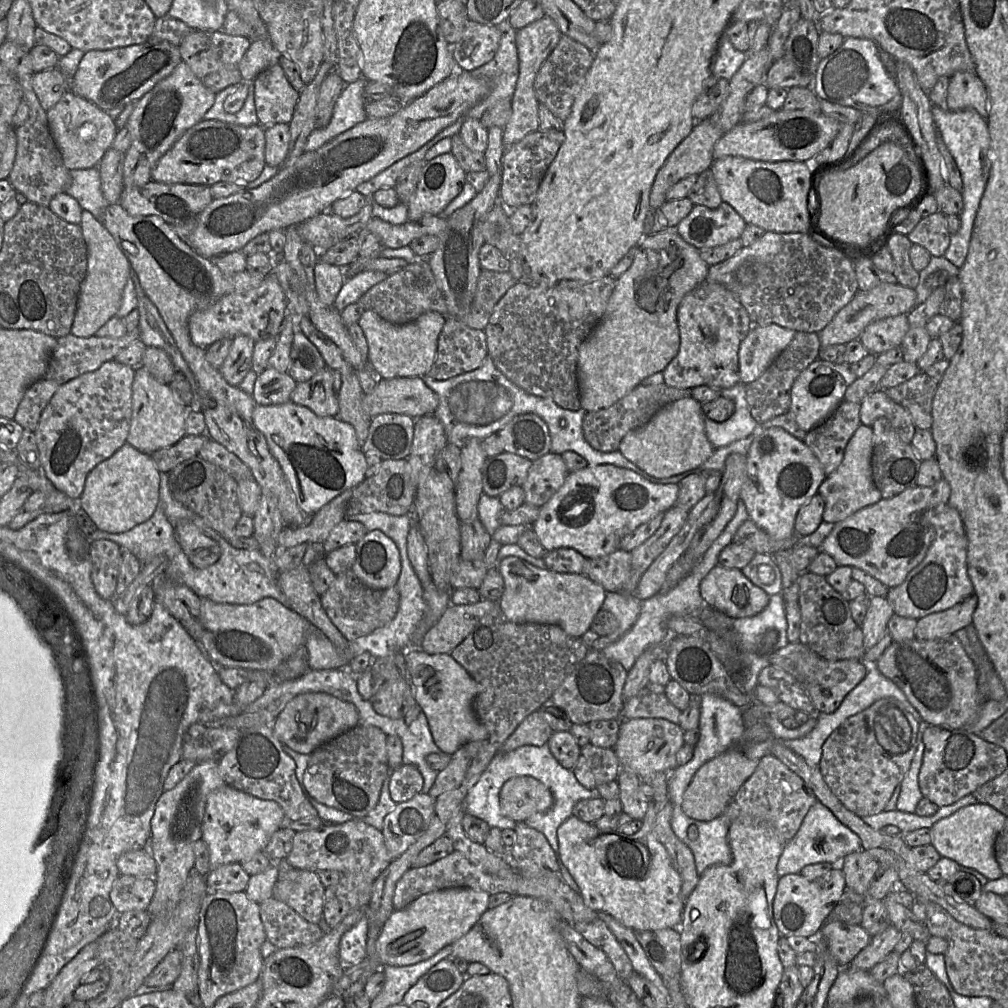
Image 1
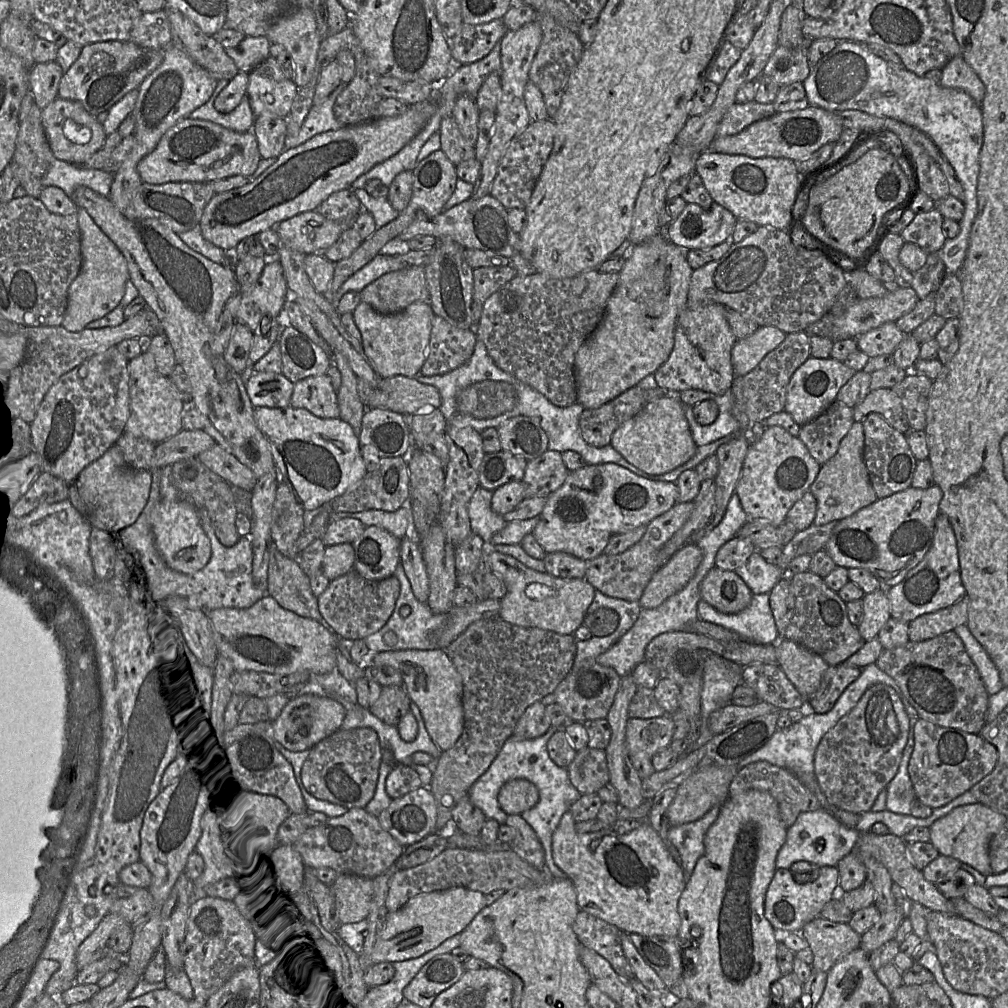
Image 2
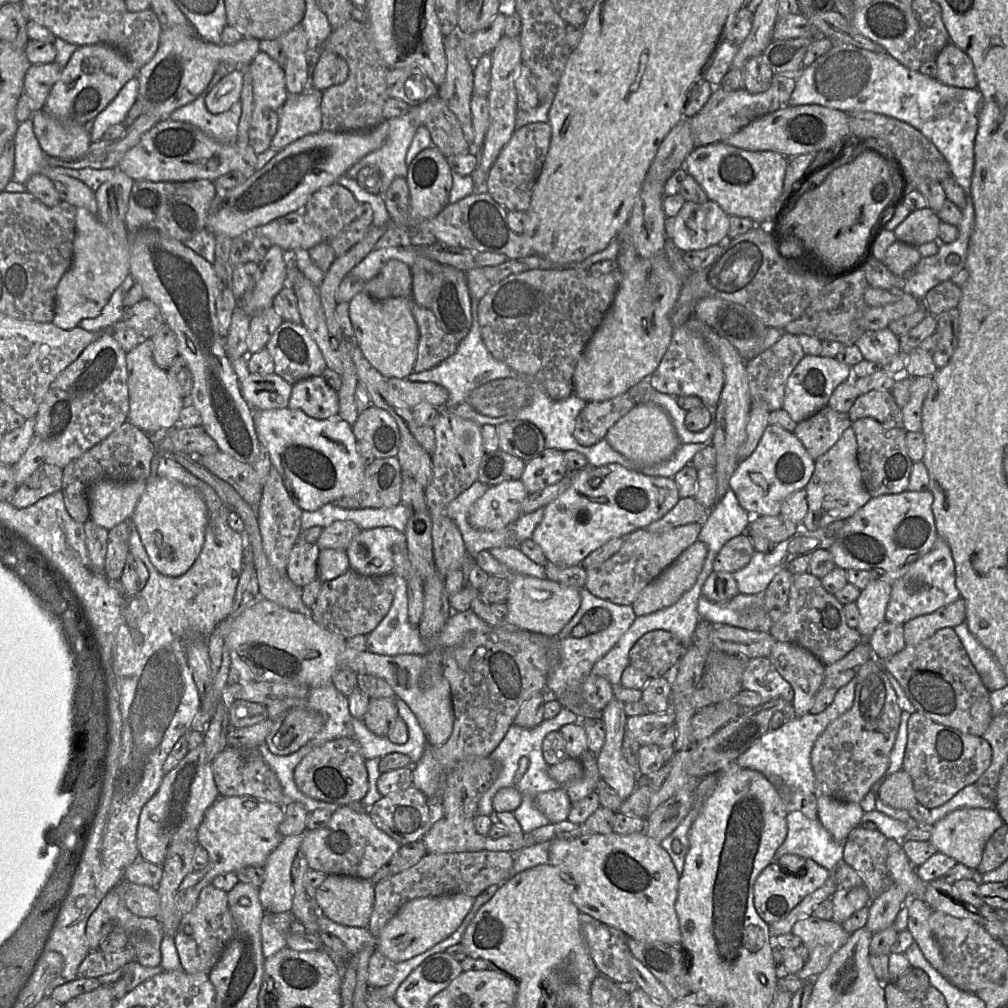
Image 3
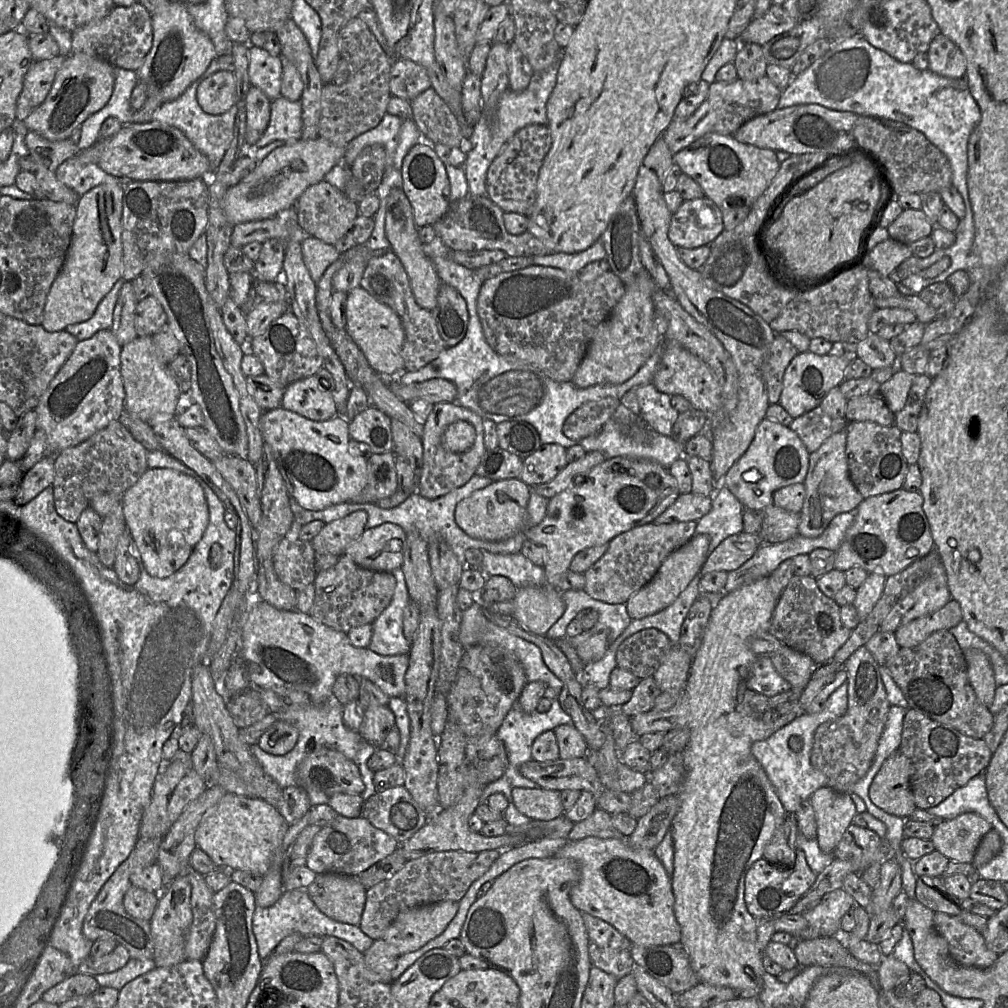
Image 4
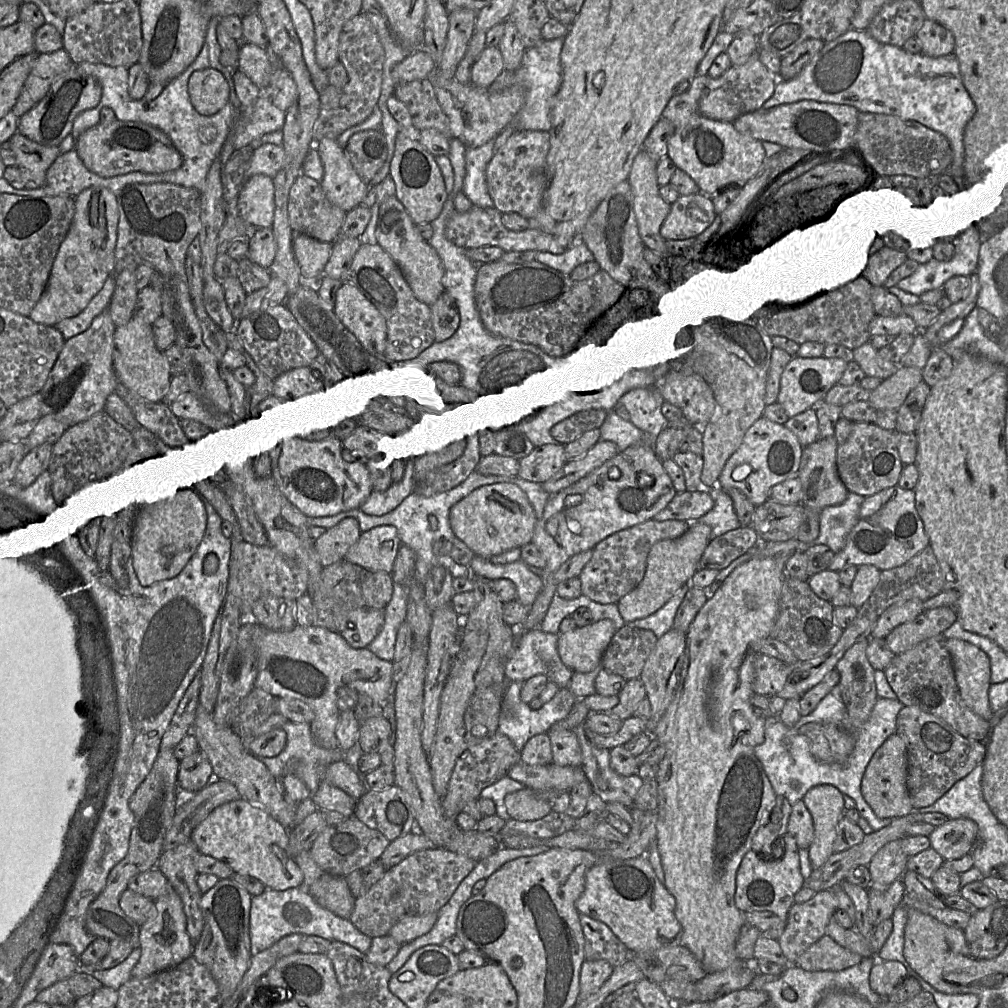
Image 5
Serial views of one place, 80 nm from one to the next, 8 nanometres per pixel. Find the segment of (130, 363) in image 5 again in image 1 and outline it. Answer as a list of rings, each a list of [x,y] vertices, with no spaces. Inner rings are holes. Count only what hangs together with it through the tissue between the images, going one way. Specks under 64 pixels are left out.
[[[143,366],[135,368],[132,382],[132,412],[126,443],[151,455],[177,443],[185,432],[186,407],[174,397],[169,384],[158,382]]]

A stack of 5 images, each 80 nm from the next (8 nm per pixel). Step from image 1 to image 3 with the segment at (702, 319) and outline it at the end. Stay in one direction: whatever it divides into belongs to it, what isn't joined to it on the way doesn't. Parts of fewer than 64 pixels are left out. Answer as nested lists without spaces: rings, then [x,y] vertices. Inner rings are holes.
[[[685,323],[675,328],[667,351],[650,377],[651,386],[656,391],[673,397],[696,396],[703,406],[711,409],[715,409],[719,403],[724,380],[720,359]]]

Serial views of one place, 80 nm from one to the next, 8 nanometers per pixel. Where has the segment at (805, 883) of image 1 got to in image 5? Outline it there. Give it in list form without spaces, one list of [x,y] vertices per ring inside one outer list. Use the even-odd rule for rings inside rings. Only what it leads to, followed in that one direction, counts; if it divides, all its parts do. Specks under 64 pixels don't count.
[[[786,831],[782,836],[784,851],[781,859],[769,861],[753,850],[743,857],[736,875],[734,901],[743,912],[769,911],[785,920],[790,907],[795,903],[795,894],[804,886],[805,878],[800,871],[800,849],[793,836]]]

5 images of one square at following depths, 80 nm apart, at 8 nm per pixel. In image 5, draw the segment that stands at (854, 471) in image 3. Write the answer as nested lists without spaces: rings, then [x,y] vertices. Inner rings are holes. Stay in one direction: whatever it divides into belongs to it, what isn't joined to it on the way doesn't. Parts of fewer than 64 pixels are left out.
[[[834,436],[818,439],[816,442],[803,448],[798,478],[802,486],[801,504],[804,508],[804,521],[798,529],[795,539],[809,543],[819,535],[819,521],[822,510],[828,506],[840,505],[849,493],[841,481],[836,466],[838,442]]]

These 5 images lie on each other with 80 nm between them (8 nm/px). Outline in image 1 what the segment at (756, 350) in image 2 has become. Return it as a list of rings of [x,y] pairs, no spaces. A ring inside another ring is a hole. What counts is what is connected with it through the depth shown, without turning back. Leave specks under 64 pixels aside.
[[[776,324],[753,326],[739,346],[740,382],[746,385],[758,379],[791,343],[795,333]]]

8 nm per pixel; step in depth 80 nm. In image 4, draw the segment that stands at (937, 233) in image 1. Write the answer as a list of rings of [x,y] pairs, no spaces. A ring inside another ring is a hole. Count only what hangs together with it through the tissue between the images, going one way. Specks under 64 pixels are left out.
[[[904,209],[886,229],[890,238],[910,245],[931,236],[934,225],[921,209]]]

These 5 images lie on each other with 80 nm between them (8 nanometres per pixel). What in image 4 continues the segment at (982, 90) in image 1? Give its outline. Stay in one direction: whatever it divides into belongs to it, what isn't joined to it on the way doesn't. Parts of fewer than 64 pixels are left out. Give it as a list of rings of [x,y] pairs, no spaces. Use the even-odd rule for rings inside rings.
[[[939,33],[927,50],[929,69],[947,78],[964,78],[966,59],[960,48],[947,36]]]

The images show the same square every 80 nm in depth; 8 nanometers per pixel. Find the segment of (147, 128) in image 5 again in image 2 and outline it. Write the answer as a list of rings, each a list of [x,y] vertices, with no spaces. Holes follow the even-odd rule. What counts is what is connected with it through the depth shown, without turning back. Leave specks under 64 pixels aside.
[[[186,118],[165,132],[156,148],[138,163],[137,171],[149,184],[210,183],[235,175],[250,177],[261,158],[252,130],[238,133],[210,121]]]

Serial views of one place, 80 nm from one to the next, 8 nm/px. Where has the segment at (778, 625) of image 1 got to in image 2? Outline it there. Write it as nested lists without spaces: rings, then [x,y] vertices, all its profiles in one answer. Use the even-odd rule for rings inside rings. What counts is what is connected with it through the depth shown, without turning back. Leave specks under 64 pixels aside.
[[[753,594],[747,608],[736,614],[717,611],[703,599],[697,605],[698,617],[727,628],[738,634],[741,640],[756,644],[775,644],[780,640],[769,604],[769,594]]]

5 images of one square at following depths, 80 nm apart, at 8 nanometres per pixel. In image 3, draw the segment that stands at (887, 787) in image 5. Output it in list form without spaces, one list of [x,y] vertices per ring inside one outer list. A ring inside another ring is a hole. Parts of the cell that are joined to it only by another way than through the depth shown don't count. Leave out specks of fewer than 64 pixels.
[[[904,769],[887,774],[873,790],[879,800],[895,809],[909,811],[918,803],[912,779]]]

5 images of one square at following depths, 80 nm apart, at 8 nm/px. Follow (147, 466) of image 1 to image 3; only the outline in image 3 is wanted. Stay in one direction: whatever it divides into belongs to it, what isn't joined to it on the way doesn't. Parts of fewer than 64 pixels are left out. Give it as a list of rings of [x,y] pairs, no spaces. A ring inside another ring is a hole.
[[[102,479],[87,491],[89,518],[110,530],[123,521],[131,521],[135,507],[146,487],[146,480],[116,482]]]

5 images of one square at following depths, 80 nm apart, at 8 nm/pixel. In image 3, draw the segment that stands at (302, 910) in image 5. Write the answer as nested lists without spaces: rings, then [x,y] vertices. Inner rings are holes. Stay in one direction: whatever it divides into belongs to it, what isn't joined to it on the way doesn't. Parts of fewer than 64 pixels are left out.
[[[292,911],[265,912],[260,925],[262,952],[265,959],[286,947],[286,936],[289,934],[290,925],[295,919]],[[321,912],[318,921],[320,930],[338,937],[352,956],[375,941],[375,937],[367,928],[340,925],[329,919],[323,912]]]

